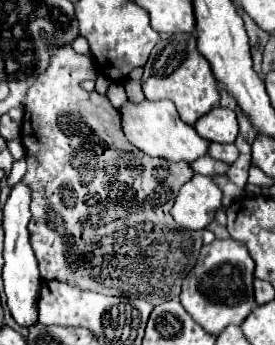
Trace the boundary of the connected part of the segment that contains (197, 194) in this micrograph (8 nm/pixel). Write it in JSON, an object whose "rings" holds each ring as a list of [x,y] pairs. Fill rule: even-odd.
{"rings":[[[194,174],[180,188],[170,214],[182,228],[204,230],[214,220],[214,212],[220,204],[222,192],[214,180]]]}

